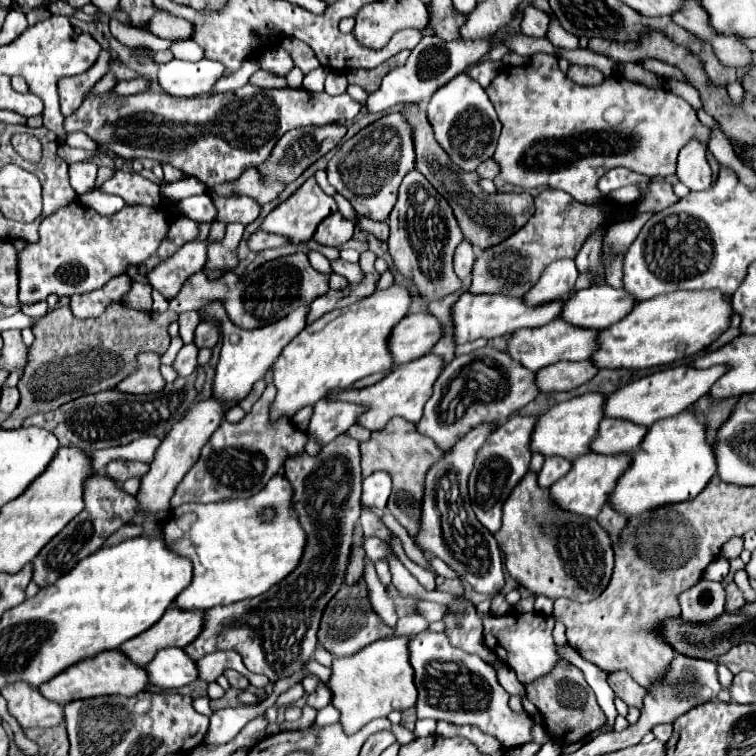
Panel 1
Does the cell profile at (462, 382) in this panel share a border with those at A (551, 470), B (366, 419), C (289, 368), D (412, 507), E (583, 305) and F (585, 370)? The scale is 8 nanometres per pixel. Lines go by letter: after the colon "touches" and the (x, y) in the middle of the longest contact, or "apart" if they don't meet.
A: apart
B: touches (430, 394)
C: apart
D: touches (429, 437)
E: apart
F: touches (535, 383)

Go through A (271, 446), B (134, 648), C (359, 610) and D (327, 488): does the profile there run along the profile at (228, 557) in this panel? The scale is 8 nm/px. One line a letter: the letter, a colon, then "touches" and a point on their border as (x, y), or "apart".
A: touches (227, 498)
B: touches (186, 610)
C: apart
D: touches (296, 564)

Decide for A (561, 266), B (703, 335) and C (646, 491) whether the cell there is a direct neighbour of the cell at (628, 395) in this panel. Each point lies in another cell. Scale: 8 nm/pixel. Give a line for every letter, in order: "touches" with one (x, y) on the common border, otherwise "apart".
A: apart
B: touches (671, 364)
C: touches (668, 417)

